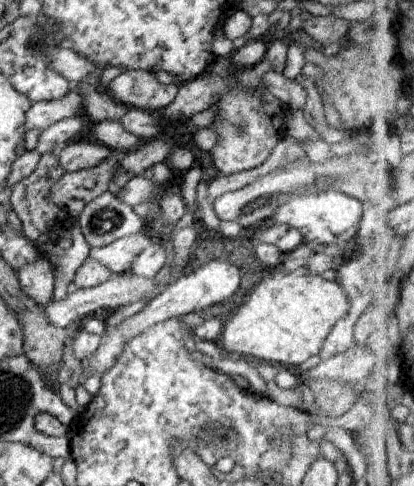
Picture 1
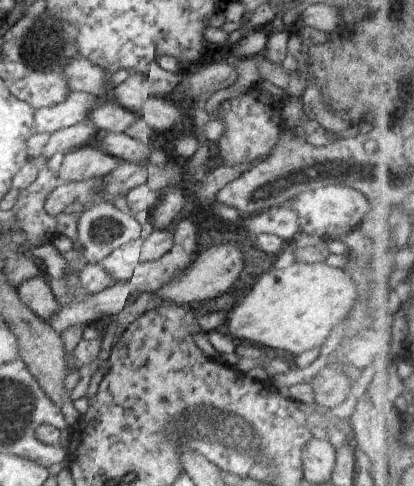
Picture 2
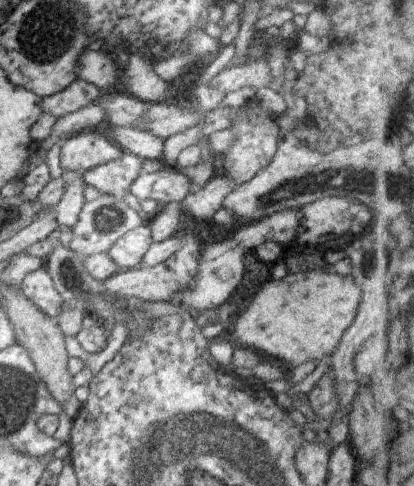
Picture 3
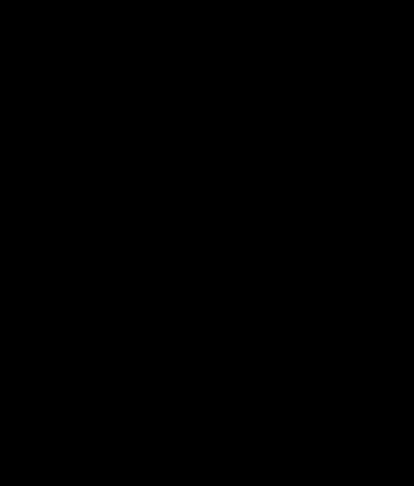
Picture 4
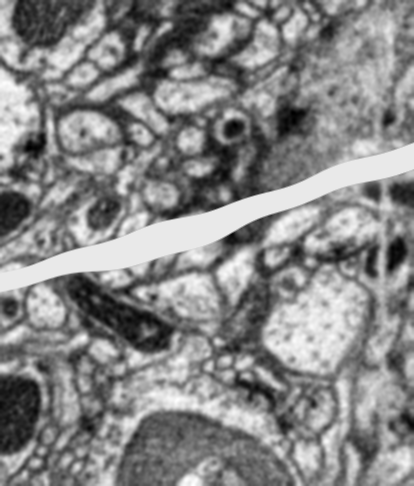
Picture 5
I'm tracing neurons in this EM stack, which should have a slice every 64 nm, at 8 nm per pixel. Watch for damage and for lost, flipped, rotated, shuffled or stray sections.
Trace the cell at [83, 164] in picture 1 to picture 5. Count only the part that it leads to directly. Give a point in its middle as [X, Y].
[81, 130]

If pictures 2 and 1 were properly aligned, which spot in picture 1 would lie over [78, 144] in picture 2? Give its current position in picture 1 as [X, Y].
[79, 134]

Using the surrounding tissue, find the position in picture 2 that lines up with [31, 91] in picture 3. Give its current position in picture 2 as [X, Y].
[30, 101]

